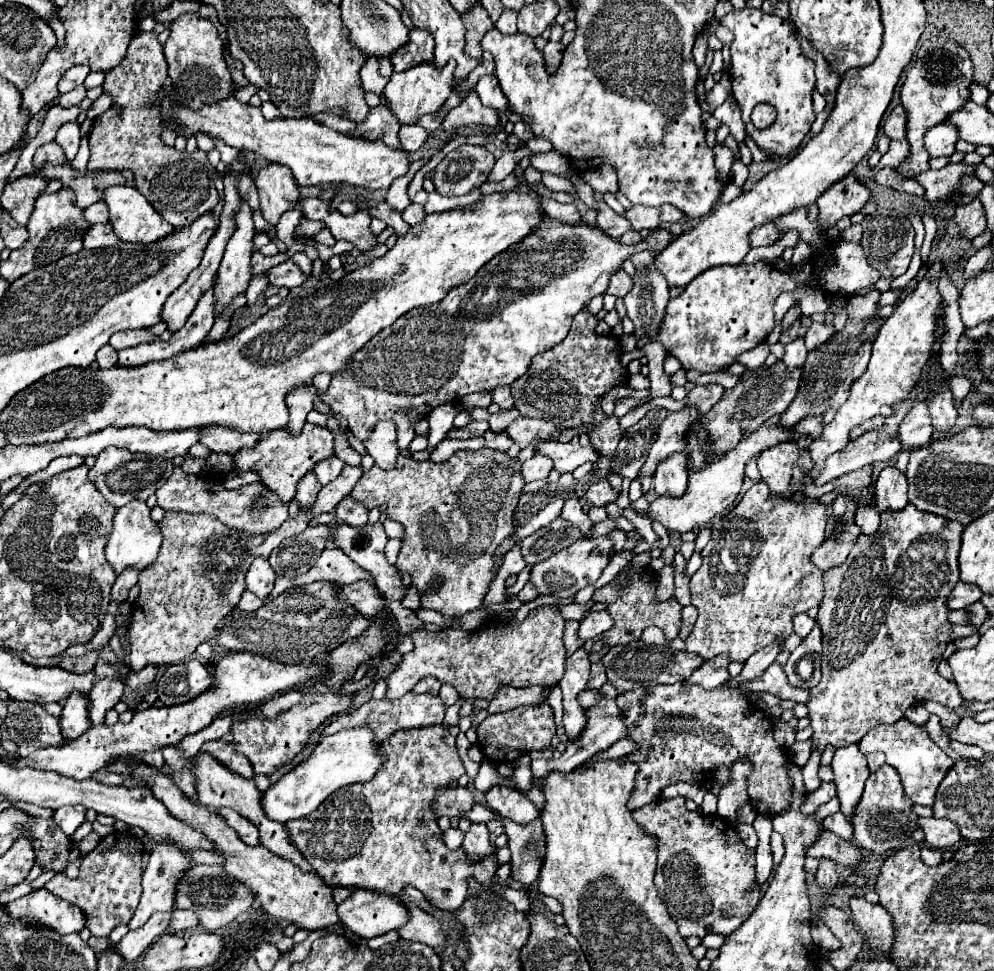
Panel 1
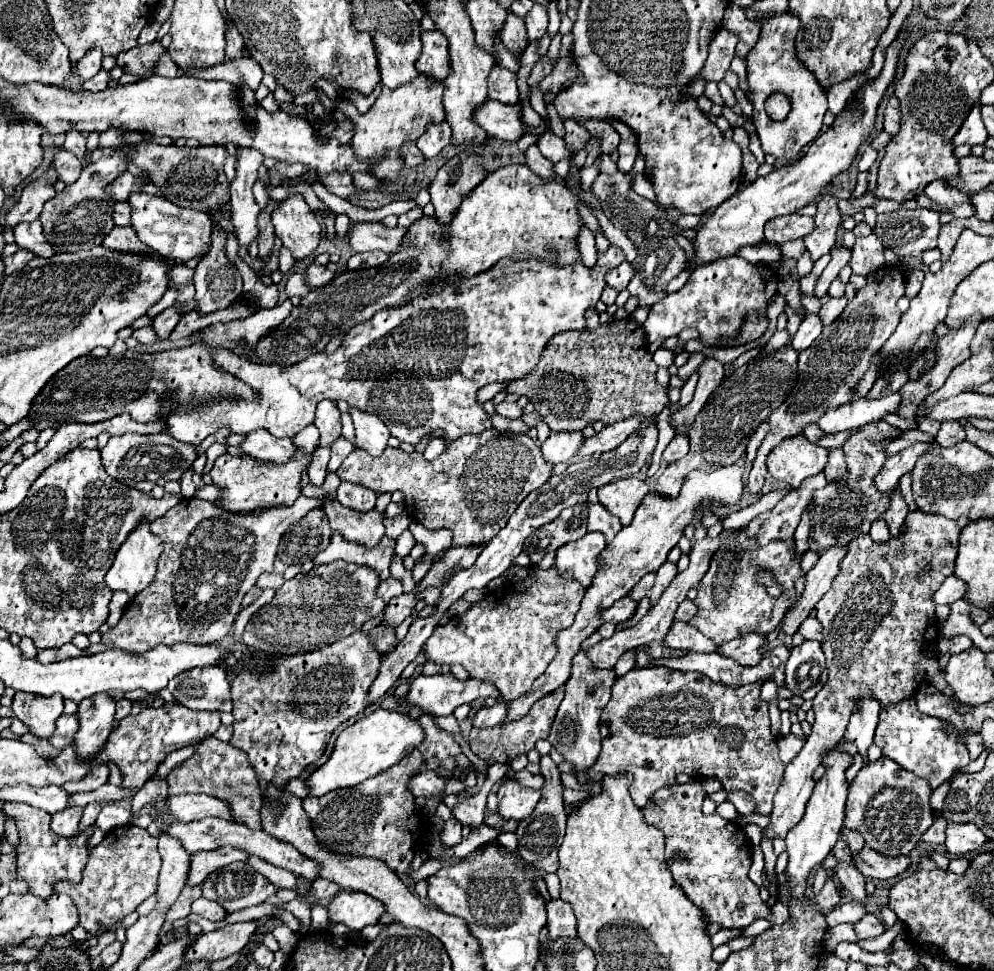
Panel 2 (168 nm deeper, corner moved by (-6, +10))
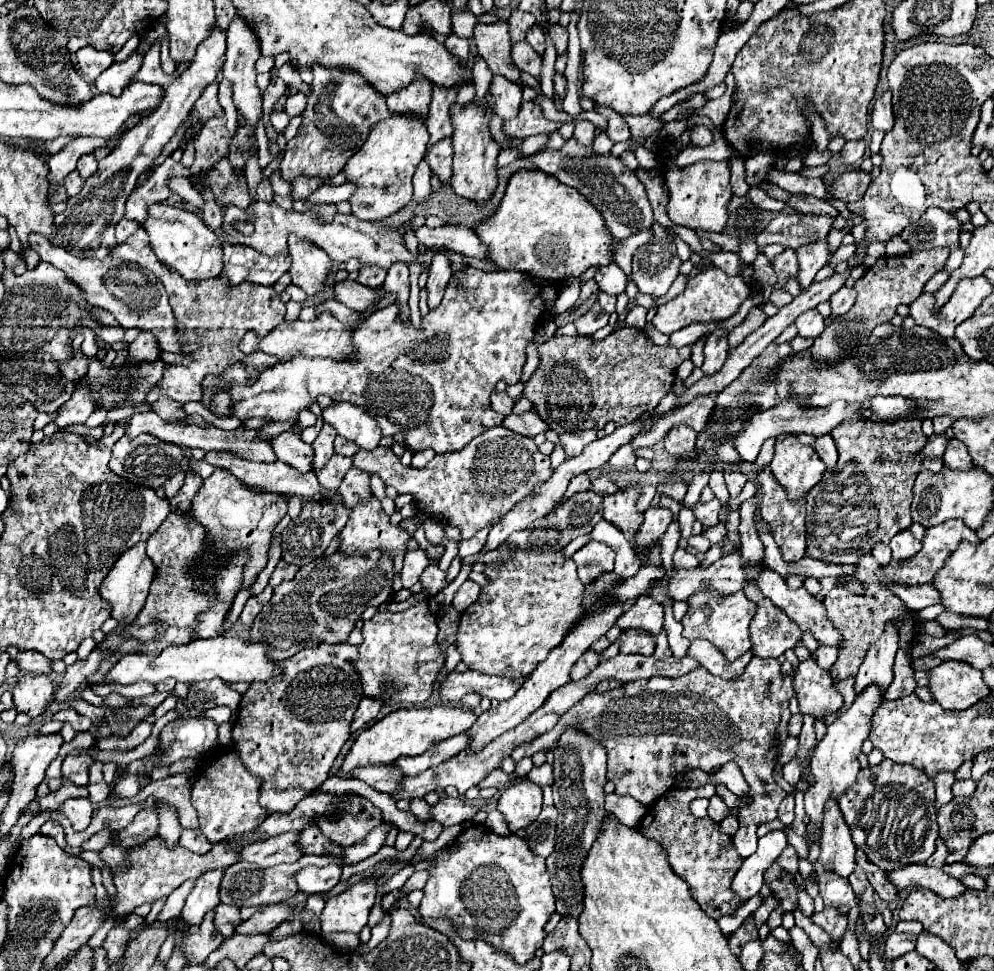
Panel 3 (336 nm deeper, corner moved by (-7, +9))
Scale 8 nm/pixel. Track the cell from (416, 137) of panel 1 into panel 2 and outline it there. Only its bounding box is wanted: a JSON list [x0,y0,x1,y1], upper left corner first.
[418,122,450,158]

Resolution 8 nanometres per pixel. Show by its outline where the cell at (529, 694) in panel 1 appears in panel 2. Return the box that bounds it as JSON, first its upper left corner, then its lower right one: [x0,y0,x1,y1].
[472,702,508,728]

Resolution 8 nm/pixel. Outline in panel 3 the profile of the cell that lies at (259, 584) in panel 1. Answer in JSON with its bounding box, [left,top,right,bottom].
[269,559,299,587]

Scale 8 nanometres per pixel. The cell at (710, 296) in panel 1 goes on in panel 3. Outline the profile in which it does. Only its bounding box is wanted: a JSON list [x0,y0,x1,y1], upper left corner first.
[653,267,751,335]

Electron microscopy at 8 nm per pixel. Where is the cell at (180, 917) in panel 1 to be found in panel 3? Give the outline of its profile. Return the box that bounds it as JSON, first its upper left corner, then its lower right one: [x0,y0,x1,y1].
[215,905,241,939]

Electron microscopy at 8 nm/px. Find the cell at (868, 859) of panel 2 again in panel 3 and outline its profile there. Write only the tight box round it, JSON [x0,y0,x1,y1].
[889,865,967,899]

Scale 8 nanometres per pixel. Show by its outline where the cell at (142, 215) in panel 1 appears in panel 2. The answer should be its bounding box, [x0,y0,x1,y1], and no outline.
[128,192,212,262]

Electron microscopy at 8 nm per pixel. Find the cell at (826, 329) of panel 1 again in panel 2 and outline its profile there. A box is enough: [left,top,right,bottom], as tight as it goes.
[820,298,846,326]

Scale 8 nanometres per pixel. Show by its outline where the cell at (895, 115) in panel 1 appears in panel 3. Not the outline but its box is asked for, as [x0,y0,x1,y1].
[871,91,893,131]

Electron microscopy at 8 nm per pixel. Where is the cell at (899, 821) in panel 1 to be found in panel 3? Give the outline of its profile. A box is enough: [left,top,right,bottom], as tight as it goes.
[837,759,939,873]

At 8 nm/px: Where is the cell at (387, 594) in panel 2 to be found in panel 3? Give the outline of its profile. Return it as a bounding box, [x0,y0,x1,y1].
[401,549,439,587]

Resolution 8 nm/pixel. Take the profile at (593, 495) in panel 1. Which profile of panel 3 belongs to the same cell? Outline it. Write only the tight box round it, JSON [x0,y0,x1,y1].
[603,485,643,541]

